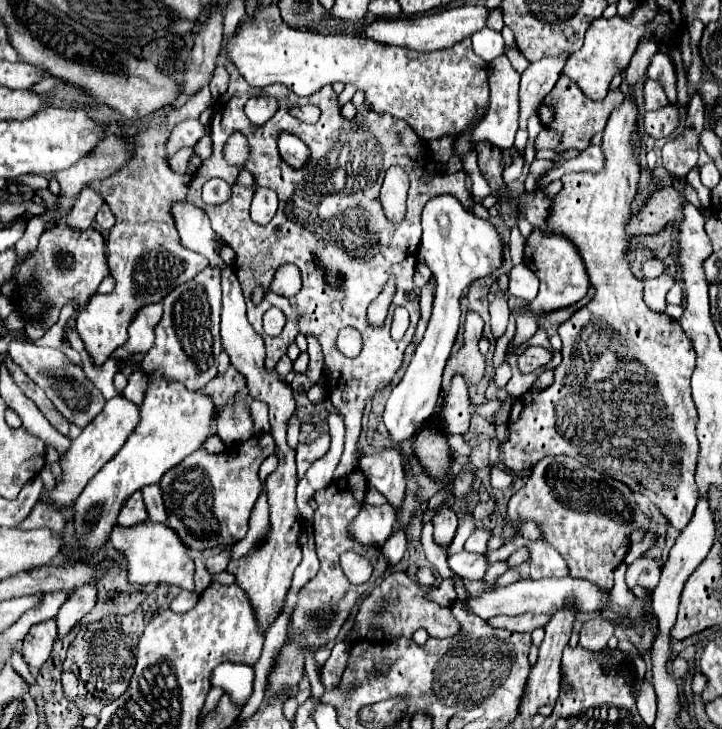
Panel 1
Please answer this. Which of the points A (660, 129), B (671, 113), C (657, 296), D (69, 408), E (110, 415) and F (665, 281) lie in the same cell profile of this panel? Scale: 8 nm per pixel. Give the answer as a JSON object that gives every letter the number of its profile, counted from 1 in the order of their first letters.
{"A":1,"B":1,"C":2,"D":3,"E":4,"F":2}

